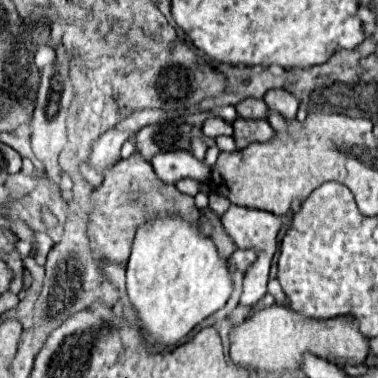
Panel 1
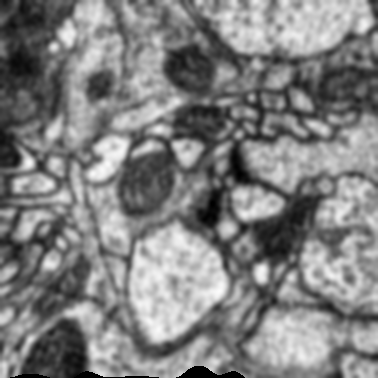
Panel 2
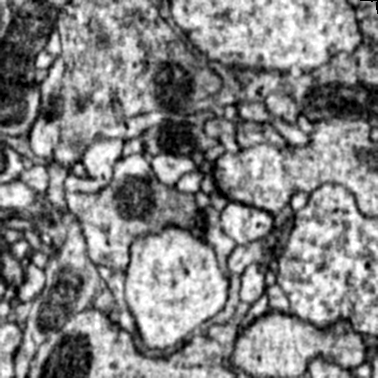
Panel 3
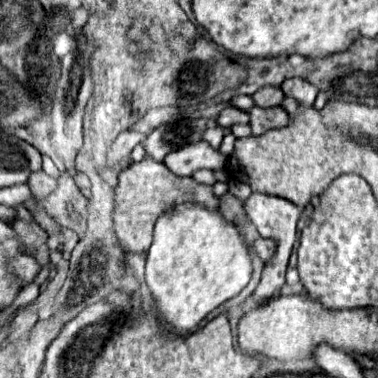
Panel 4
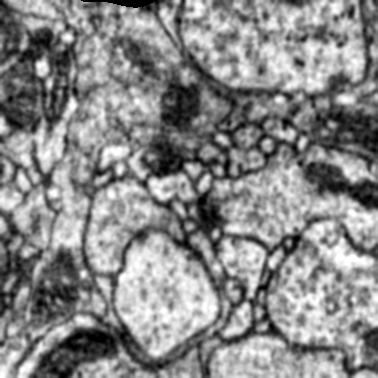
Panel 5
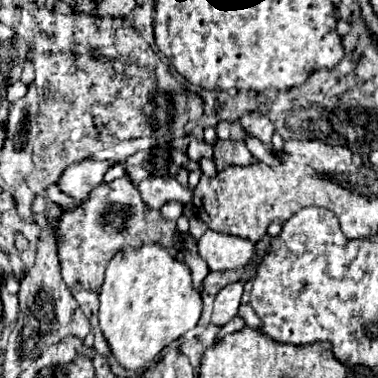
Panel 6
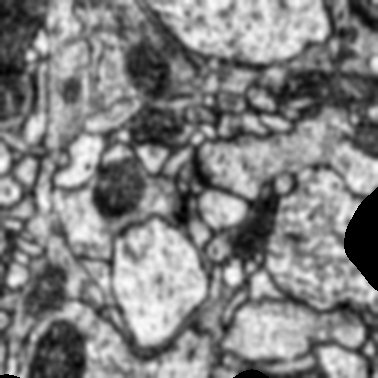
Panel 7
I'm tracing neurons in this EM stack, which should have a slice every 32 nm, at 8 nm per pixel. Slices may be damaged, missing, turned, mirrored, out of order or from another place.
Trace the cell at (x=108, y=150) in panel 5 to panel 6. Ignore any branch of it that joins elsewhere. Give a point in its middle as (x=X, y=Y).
(x=83, y=177)

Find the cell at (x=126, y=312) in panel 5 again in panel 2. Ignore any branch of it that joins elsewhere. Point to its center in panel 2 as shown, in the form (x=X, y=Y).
(x=176, y=280)

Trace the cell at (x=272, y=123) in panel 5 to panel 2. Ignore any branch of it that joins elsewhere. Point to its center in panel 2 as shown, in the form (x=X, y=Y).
(x=299, y=101)

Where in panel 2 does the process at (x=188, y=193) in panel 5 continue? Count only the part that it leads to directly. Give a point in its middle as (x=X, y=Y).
(x=192, y=151)

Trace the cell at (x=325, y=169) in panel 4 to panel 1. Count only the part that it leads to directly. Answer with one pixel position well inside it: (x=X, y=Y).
(x=269, y=176)

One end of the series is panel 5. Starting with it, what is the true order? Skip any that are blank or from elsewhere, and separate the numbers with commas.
5, 4, 1, 6, 3, 7, 2

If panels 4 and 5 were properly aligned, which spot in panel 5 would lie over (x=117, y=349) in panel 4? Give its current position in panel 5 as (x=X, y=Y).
(x=82, y=375)

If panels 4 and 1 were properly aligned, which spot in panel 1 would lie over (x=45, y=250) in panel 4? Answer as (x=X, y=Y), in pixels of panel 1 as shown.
(x=17, y=254)

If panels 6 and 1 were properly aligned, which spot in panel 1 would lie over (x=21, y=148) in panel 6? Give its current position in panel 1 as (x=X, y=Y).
(x=52, y=119)

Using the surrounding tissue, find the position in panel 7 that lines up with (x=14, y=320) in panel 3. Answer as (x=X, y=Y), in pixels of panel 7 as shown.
(x=3, y=305)

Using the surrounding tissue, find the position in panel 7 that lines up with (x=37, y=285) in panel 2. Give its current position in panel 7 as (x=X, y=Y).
(x=14, y=295)

